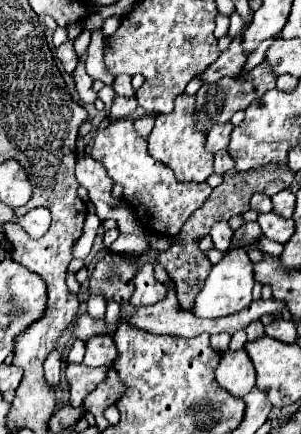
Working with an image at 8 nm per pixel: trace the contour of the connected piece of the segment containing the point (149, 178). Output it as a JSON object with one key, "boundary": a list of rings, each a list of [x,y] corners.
{"boundary":[[[129,117],[111,121],[109,127],[95,135],[91,157],[107,169],[113,183],[123,187],[123,197],[135,205],[143,227],[159,235],[177,235],[191,213],[201,207],[211,193],[207,183],[177,183],[173,171],[149,155],[147,141],[133,131],[133,119]]]}

